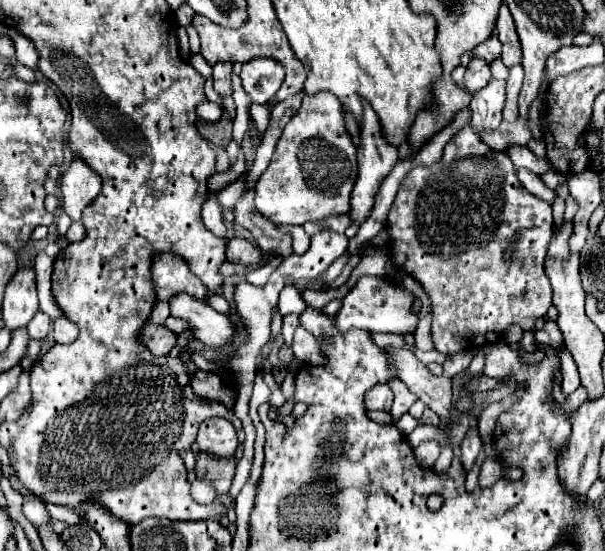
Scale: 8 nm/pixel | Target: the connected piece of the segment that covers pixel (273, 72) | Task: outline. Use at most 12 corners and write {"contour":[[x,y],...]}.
{"contour":[[271,58],[243,64],[243,90],[253,104],[269,102],[285,78]]}

